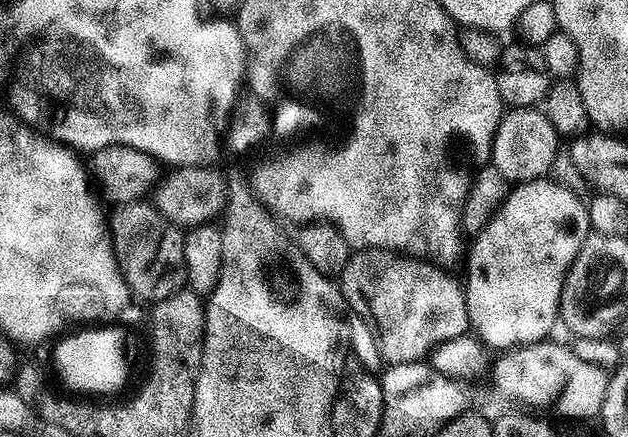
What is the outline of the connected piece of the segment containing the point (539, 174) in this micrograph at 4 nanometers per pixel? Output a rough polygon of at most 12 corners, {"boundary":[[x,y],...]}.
{"boundary":[[508,107],[489,162],[508,182],[541,180],[561,153],[538,107]]}

